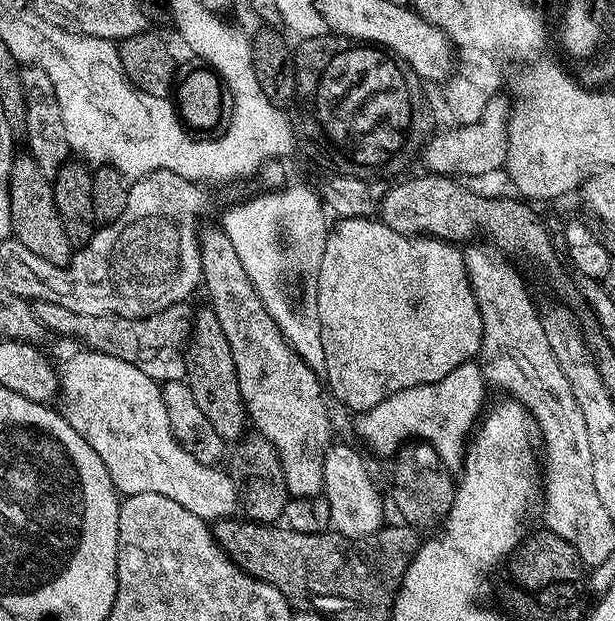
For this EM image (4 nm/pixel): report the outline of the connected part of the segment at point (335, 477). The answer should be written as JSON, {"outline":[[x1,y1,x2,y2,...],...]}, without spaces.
{"outline":[[331,444,324,455,322,493,328,503,333,532,345,537,367,537,383,528,382,497,362,462,362,457,350,445]]}

